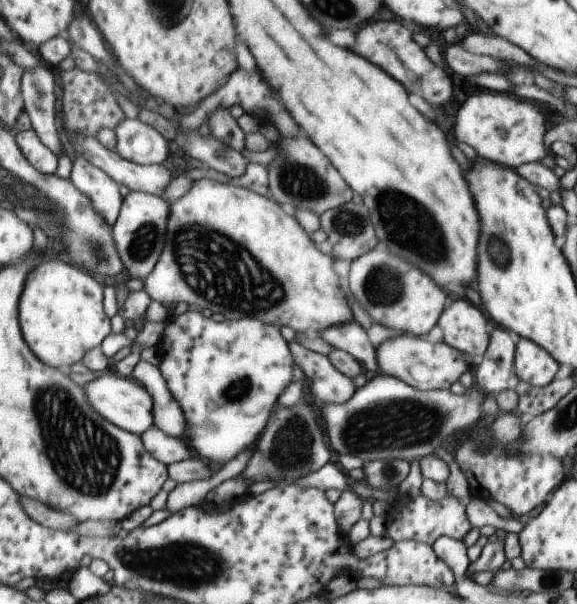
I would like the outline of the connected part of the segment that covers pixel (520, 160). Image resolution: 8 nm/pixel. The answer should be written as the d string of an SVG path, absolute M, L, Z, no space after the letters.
M489 91L469 97L453 121L453 135L457 141L469 143L483 159L512 170L529 162L540 162L546 156L543 133L545 117L533 103L519 101L515 95L509 97Z

